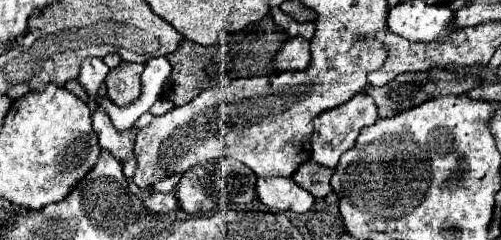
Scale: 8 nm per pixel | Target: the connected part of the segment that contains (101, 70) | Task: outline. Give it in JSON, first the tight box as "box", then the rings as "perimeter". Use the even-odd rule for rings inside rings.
{"box":[79,58,109,112],"perimeter":[[[87,58],[81,66],[81,74],[79,74],[79,82],[83,84],[85,92],[89,94],[89,102],[87,106],[95,112],[97,104],[95,104],[95,98],[97,98],[97,92],[105,80],[105,76],[109,74],[109,68],[105,66],[105,62],[101,58]]]}

